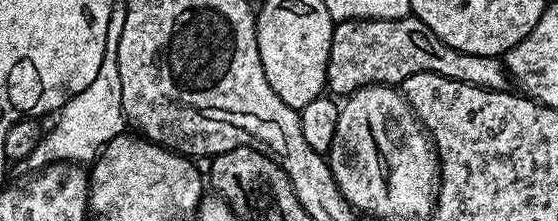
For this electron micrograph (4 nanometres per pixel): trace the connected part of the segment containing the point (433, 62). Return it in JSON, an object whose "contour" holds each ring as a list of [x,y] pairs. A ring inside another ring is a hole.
{"contour":[[[363,18],[335,25],[326,73],[331,95],[349,96],[362,86],[397,87],[408,76],[416,76],[420,72],[432,72],[485,90],[506,90],[508,86],[508,75],[501,57],[460,52],[444,44],[444,40],[440,40],[440,36],[436,36],[436,32],[432,32],[419,18]]]}

